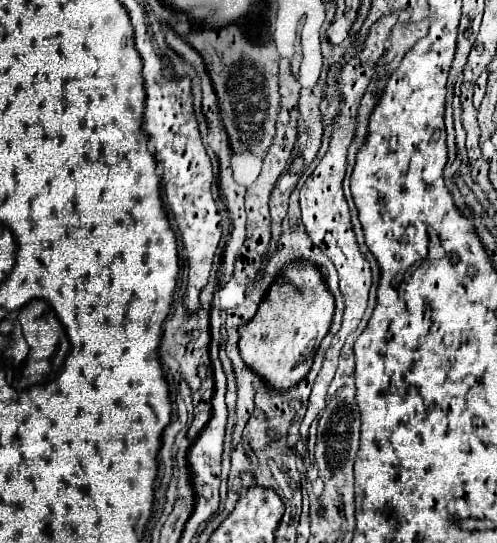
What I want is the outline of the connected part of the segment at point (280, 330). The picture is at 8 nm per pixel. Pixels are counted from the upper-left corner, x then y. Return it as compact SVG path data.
M292 263L258 307L258 313L240 327L242 361L274 391L288 391L306 379L314 355L326 337L334 317L332 293L324 285L320 271L308 263Z

